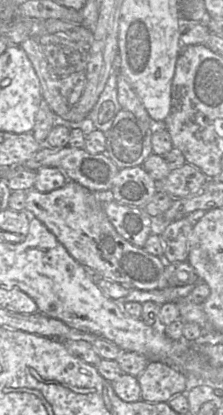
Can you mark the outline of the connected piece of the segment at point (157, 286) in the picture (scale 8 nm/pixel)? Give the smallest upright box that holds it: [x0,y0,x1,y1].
[25,181,169,290]

